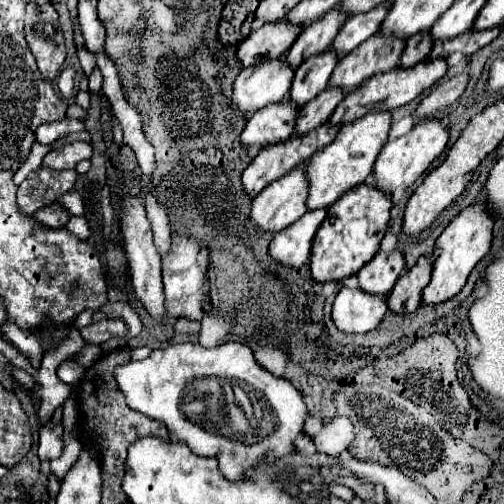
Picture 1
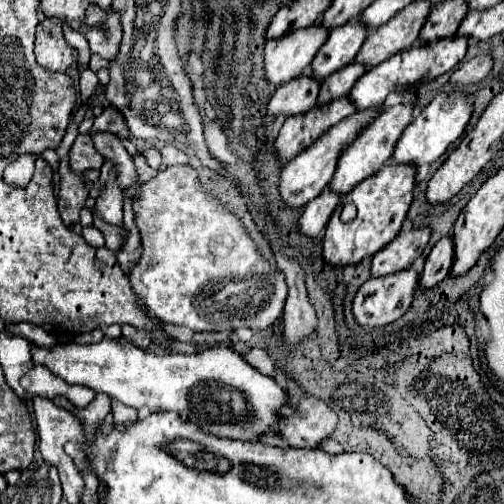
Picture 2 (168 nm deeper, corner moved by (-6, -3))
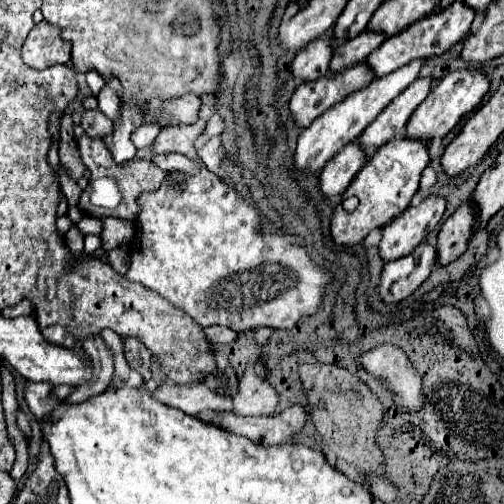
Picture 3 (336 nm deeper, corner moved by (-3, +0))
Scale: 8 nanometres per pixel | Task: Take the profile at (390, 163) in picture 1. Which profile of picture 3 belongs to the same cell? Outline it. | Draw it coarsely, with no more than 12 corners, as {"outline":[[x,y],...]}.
{"outline":[[481,71],[449,73],[407,123],[407,139],[443,139],[481,103]]}

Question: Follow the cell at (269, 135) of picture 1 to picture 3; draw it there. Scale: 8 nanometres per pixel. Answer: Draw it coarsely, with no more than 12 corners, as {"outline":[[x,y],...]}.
{"outline":[[317,39],[291,63],[295,79],[307,83],[327,75],[331,45]]}

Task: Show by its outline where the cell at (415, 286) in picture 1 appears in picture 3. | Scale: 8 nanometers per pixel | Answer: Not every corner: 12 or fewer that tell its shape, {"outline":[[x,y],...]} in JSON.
{"outline":[[471,203],[459,207],[437,237],[437,263],[463,255],[471,239]]}

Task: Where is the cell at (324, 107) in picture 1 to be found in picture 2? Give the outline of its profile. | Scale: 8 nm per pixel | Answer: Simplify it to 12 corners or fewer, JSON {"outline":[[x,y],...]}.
{"outline":[[350,62],[324,78],[318,104],[346,96],[366,66]]}

